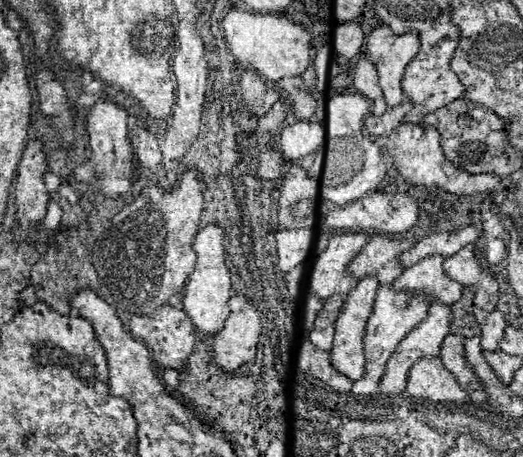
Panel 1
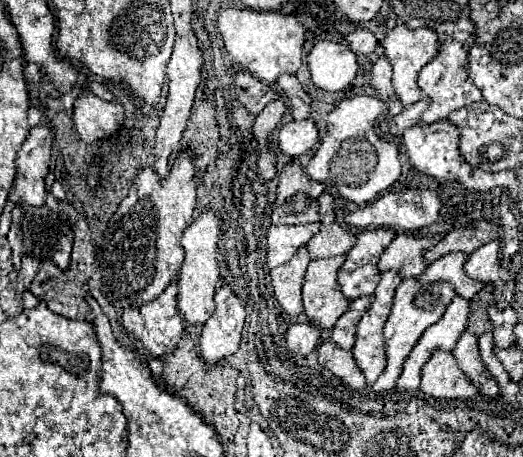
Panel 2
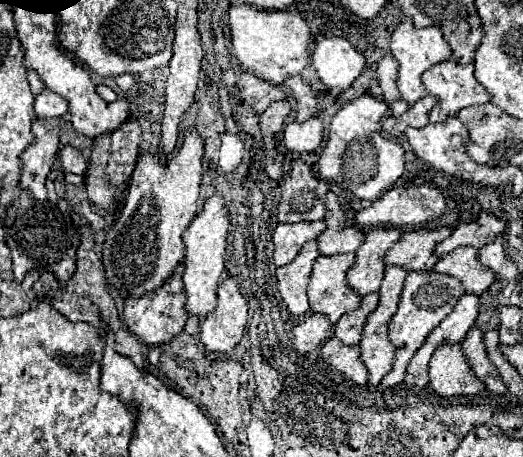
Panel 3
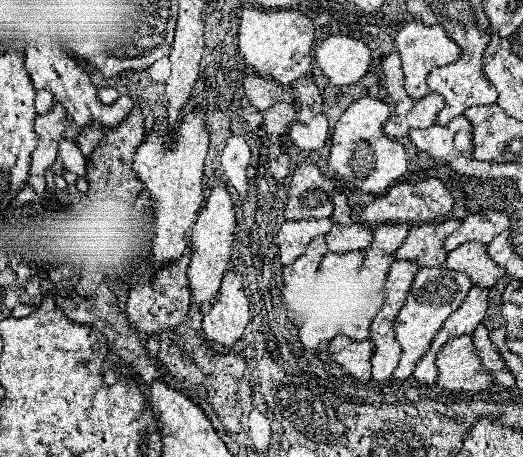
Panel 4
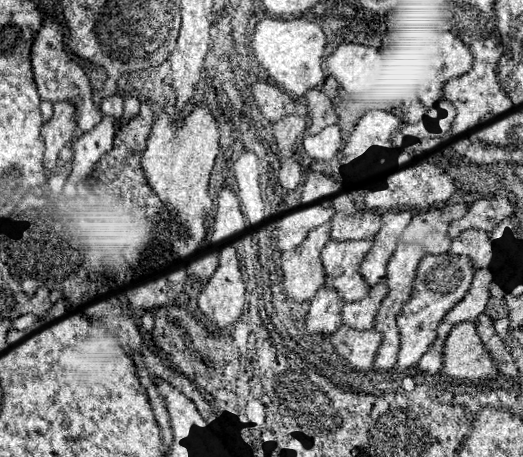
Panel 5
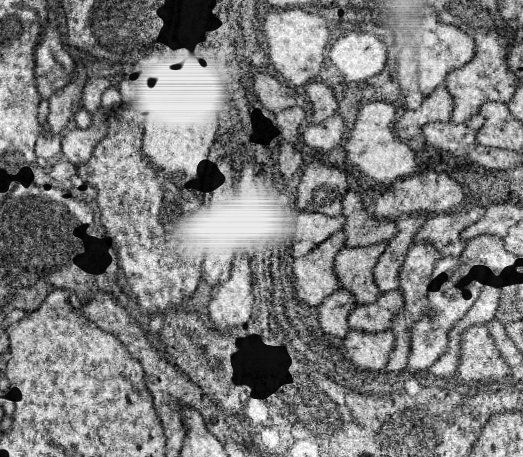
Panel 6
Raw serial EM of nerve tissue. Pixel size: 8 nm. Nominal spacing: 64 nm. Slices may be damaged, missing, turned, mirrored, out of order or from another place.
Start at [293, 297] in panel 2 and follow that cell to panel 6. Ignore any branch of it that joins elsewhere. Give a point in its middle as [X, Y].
[315, 281]

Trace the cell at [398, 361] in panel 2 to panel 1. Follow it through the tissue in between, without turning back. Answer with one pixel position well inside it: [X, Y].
[397, 313]

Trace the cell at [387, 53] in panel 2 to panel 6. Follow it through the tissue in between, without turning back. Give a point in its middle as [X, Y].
[440, 48]

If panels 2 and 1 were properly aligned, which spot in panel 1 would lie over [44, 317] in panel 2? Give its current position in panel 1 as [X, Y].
[47, 317]

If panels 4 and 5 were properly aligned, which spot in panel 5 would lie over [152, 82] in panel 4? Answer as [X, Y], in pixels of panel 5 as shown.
[156, 89]

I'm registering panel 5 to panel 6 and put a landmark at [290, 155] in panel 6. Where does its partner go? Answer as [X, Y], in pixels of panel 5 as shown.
[296, 165]

